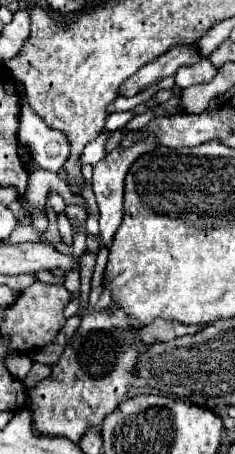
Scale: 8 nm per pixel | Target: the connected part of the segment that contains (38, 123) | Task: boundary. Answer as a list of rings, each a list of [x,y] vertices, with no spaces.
[[[18,84],[18,90],[22,96],[18,138],[30,148],[32,158],[38,166],[46,166],[46,170],[58,172],[66,162],[66,156],[70,156],[70,142],[66,140],[66,136],[62,136],[62,132],[48,128],[46,122],[30,108],[30,104],[26,104],[22,84]]]

